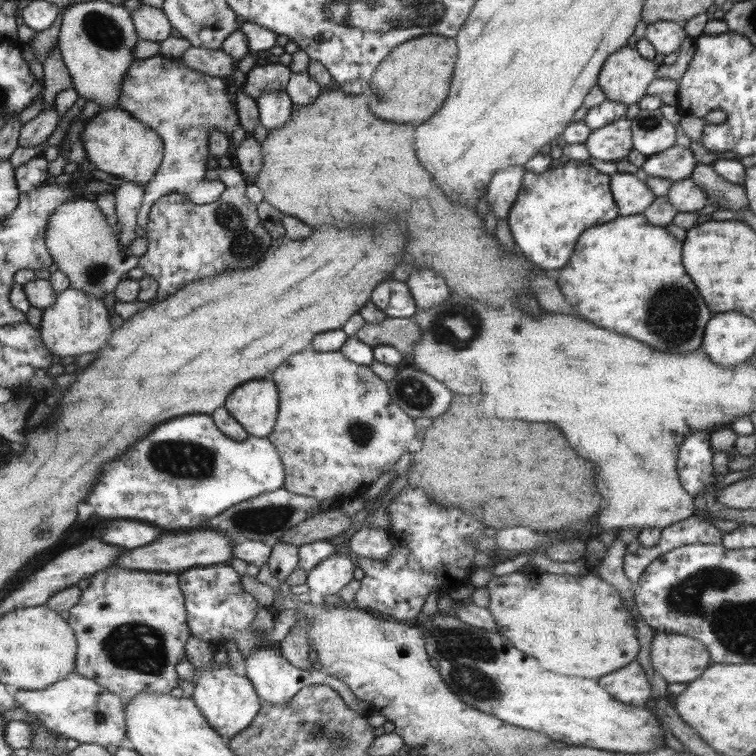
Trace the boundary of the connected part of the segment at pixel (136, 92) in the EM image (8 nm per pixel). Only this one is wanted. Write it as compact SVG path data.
M160 54L145 59L134 59L122 79L119 109L137 117L161 135L165 156L154 178L146 183L144 202L138 211L138 226L146 228L154 203L166 194L180 192L196 204L215 203L225 190L221 180L207 180L208 131L212 127L231 137L240 122L233 88L220 76L210 76L188 68L180 58Z

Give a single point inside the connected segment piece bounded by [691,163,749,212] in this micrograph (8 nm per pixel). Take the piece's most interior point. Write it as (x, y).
(726, 195)

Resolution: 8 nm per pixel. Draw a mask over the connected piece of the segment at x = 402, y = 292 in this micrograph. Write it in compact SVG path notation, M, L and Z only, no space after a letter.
M392 278L378 284L370 300L382 312L394 318L410 318L418 310L408 285Z

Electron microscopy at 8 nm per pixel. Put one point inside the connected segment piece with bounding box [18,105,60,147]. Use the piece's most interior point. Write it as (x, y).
(37, 130)

